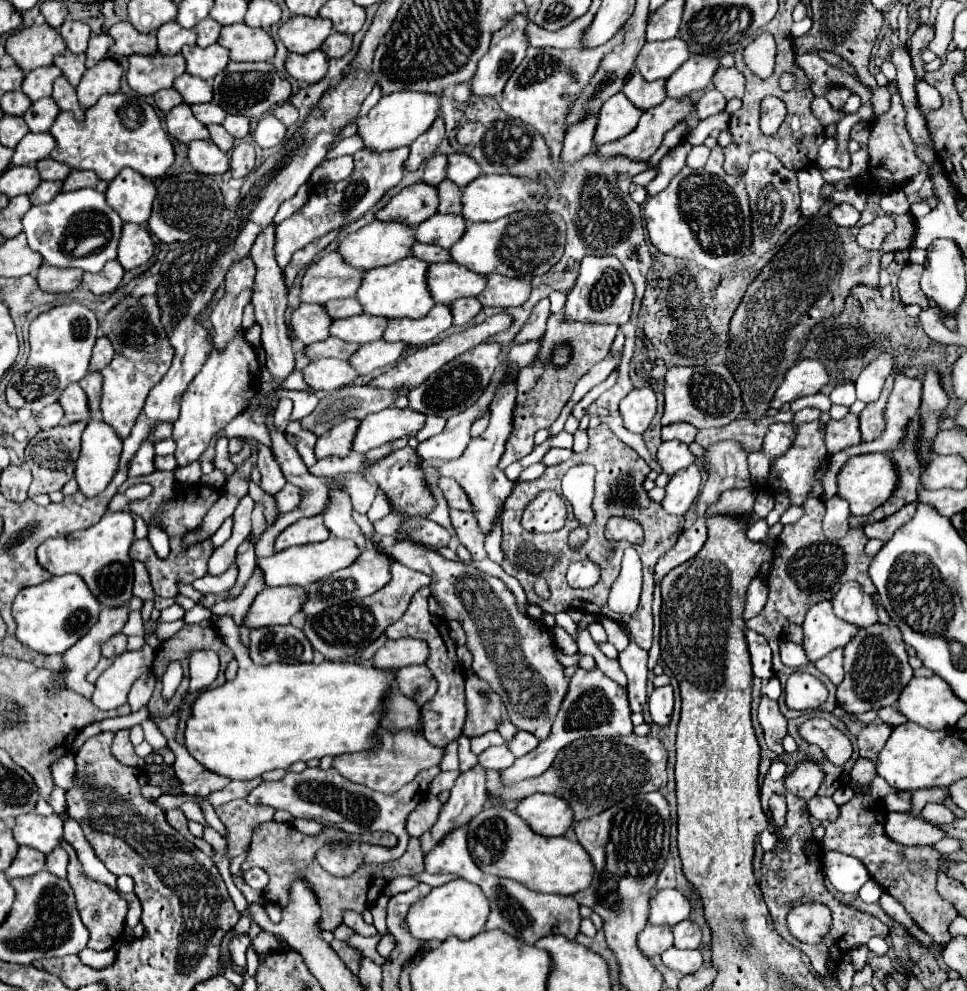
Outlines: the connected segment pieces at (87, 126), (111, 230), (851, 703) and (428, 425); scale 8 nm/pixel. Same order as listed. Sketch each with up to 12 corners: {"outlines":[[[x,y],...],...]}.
{"outlines":[[[106,94],[60,112],[54,160],[110,182],[160,178],[172,142],[142,98]],[[94,188],[22,216],[28,246],[56,268],[100,272],[122,218]],[[894,624],[844,646],[838,704],[852,714],[896,704],[914,670]],[[426,416],[424,426],[416,432],[416,438],[428,440],[440,434],[446,420],[438,416]]]}

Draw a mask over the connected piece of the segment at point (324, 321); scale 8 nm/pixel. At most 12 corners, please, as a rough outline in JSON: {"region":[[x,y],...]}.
{"region":[[318,304],[290,316],[294,338],[308,346],[328,338],[332,318]]}

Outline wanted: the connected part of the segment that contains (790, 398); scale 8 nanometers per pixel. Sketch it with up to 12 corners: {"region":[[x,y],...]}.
{"region":[[798,360],[770,408],[820,392],[830,380],[818,360]]}

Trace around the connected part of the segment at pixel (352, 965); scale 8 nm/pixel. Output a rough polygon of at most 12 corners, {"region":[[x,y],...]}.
{"region":[[332,940],[332,950],[356,974],[360,966],[358,950],[346,942]]}

